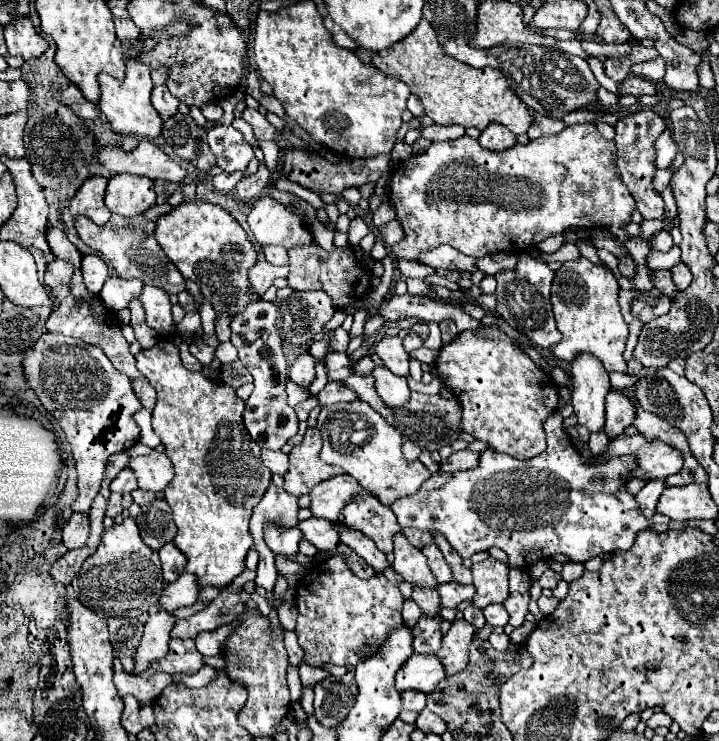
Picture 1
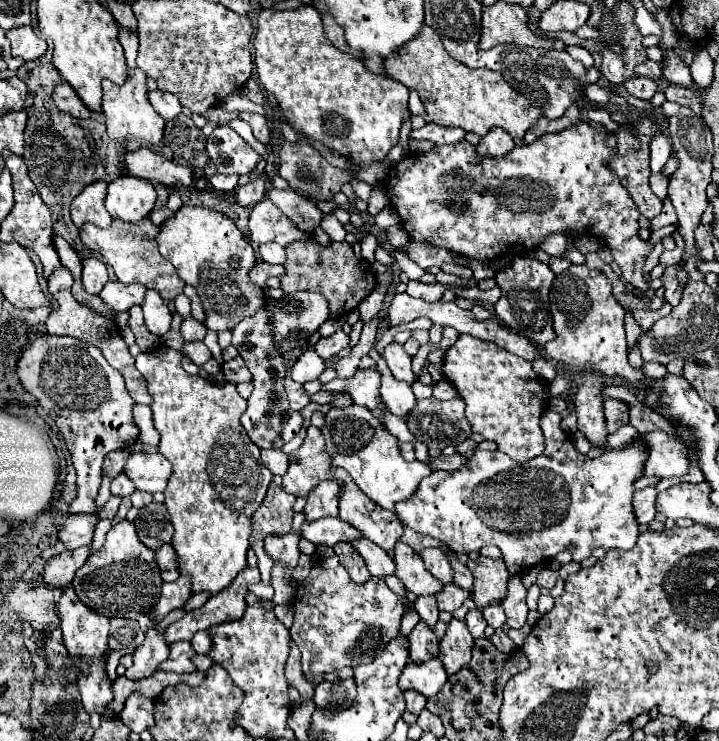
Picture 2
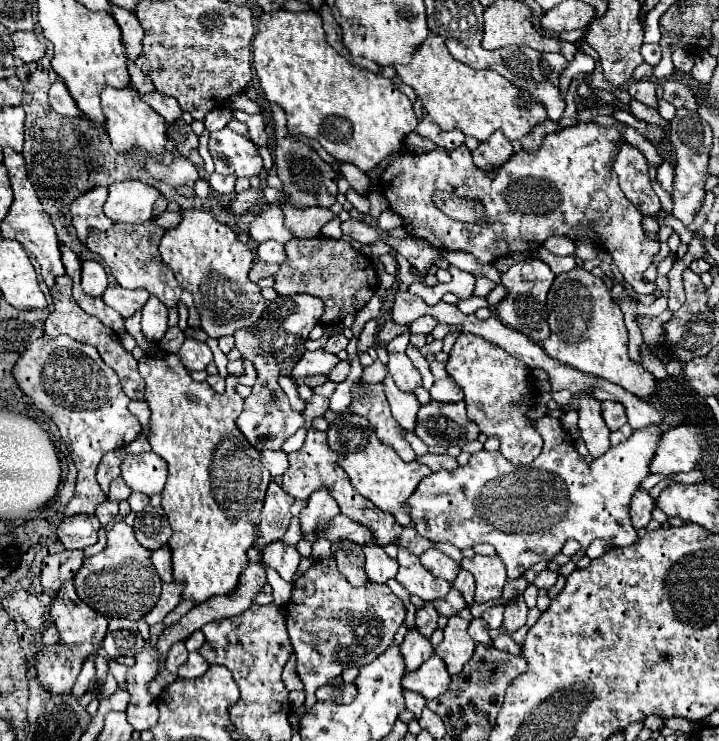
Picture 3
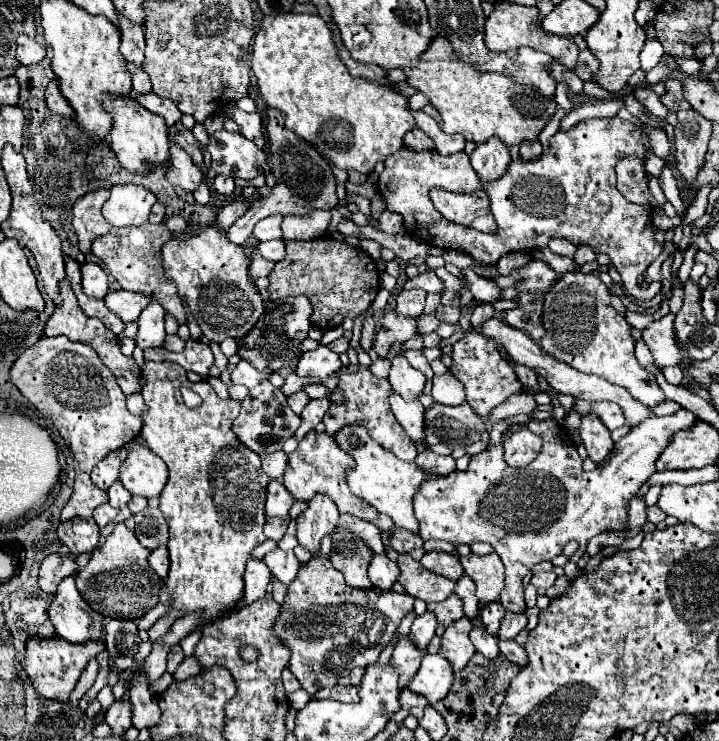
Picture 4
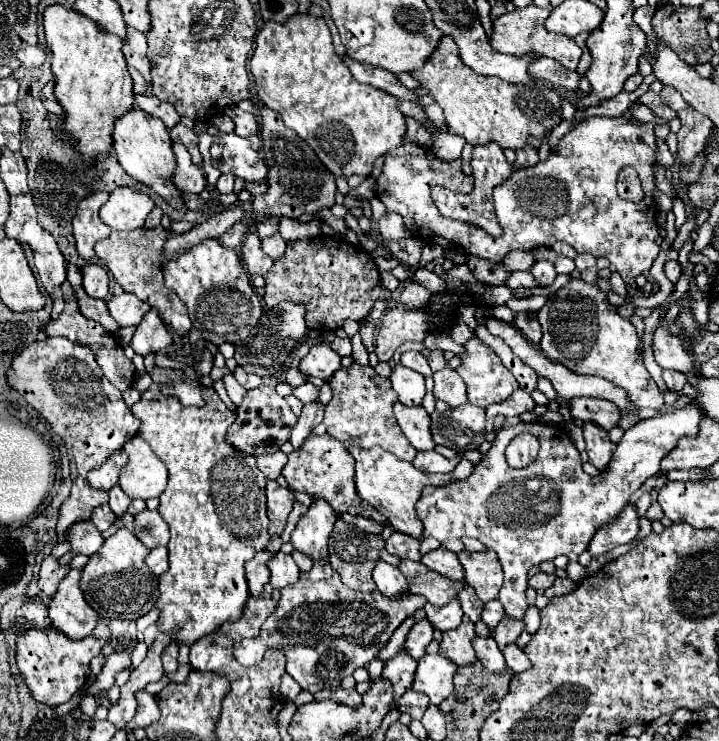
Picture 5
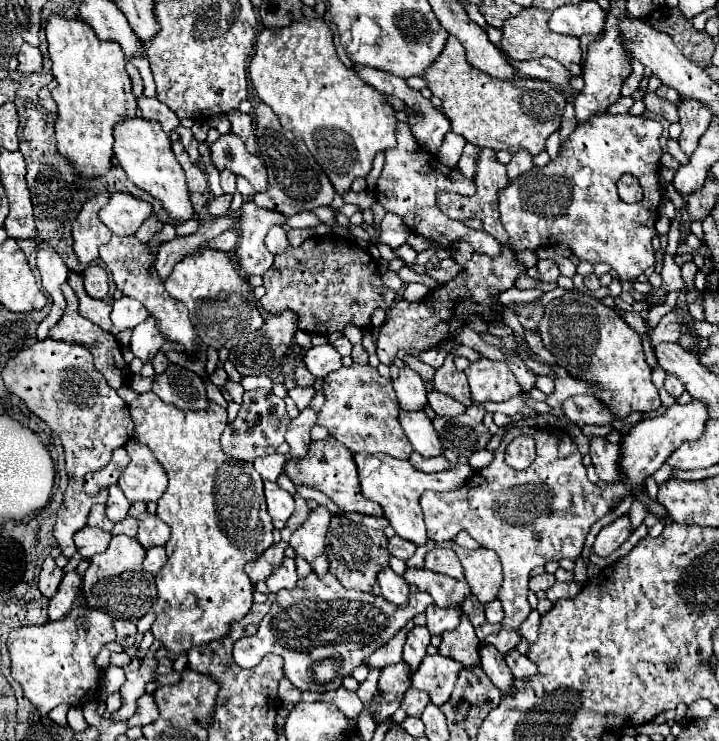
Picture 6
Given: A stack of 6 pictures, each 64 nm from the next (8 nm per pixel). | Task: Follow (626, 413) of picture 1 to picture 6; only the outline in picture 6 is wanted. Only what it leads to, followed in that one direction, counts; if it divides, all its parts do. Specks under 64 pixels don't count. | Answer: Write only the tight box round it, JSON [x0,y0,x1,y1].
[562,396,612,426]

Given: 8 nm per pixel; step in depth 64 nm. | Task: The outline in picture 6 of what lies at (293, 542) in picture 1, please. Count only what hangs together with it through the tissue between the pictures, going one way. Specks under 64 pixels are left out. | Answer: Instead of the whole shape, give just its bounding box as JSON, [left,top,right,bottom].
[266,558,298,592]

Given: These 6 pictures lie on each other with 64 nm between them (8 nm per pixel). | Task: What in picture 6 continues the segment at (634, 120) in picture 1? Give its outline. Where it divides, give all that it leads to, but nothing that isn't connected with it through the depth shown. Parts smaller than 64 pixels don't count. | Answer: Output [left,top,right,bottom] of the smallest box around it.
[618,174,642,204]

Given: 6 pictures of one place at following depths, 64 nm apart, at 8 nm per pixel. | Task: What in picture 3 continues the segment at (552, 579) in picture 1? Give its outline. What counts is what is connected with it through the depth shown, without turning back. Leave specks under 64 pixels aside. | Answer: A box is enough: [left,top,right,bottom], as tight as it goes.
[532,570,558,590]

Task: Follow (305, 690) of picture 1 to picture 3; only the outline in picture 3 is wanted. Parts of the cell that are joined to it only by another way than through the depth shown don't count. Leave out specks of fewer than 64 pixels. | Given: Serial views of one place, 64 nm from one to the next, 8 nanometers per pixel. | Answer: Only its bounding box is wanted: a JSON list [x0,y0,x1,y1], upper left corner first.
[282,656,304,690]

